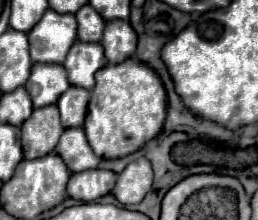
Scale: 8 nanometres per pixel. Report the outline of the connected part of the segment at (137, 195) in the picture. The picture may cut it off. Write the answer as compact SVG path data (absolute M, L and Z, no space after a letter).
M138 158L130 162L124 172L118 174L118 182L114 186L114 196L120 204L138 204L152 188L152 166L146 158Z

